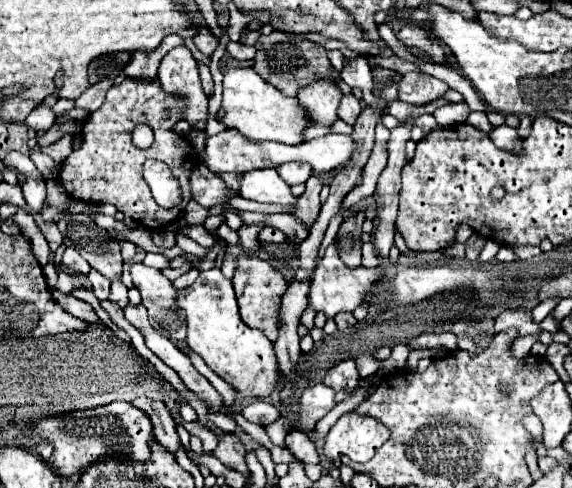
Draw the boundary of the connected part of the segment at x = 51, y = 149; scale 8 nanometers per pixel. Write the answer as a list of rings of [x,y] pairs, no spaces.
[[[67,134],[50,146],[41,148],[42,152],[51,157],[61,157],[61,163],[72,153],[71,141],[74,136]]]

